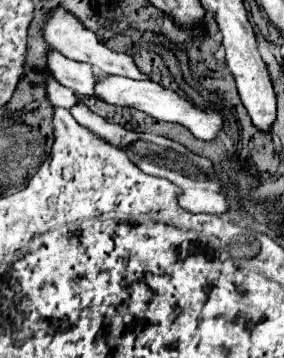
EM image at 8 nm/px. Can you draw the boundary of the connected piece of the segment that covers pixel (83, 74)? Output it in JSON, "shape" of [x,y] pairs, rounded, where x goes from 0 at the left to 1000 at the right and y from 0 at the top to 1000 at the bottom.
{"shape":[[[176,142],[169,193],[197,215],[204,232],[254,249],[268,265],[338,271],[331,237],[338,237],[345,215],[331,209],[331,198],[310,176],[275,176],[275,170],[232,165],[225,154],[211,154],[211,142]]]}

